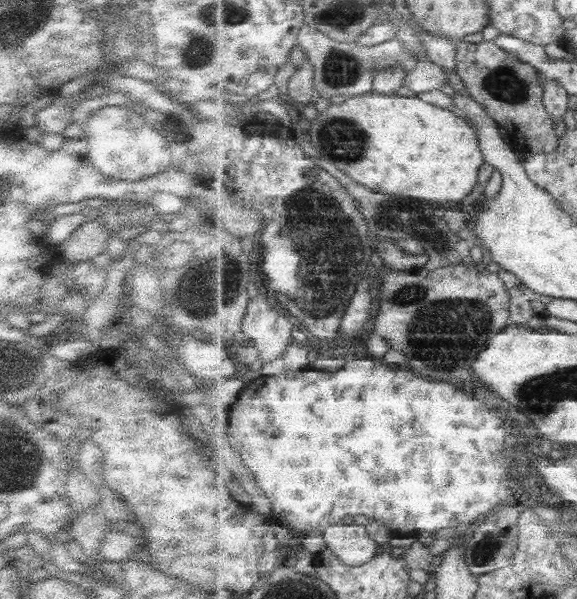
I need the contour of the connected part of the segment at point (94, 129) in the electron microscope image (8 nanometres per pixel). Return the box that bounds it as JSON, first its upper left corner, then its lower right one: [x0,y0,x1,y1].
[84,106,170,180]

